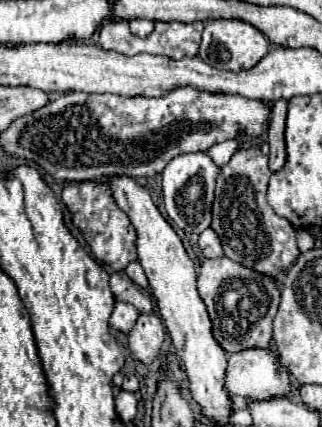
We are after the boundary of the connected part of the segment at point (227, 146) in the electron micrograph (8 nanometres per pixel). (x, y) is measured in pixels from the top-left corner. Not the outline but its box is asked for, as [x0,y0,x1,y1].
[208,140,238,166]

